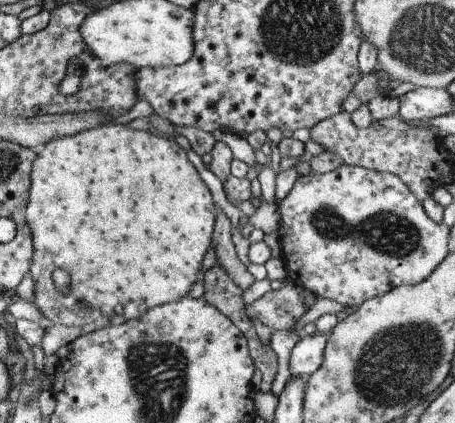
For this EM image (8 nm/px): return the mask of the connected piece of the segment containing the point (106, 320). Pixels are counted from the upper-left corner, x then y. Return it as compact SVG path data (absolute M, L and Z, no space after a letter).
M102 124L46 141L44 148L36 153L29 172L31 183L25 208L26 228L30 233L33 252L27 273L33 282L33 303L41 317L50 320L53 325L82 328L82 333L86 333L98 327L118 326L126 321L139 319L148 309L176 302L187 294L191 284L197 279L197 272L211 245L216 205L196 169L187 161L185 152L176 141L166 136L152 135L146 130L133 129L126 124Z

